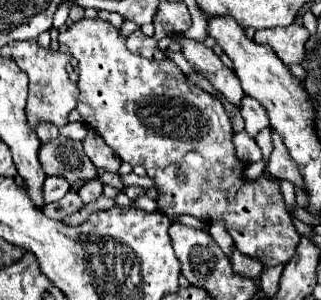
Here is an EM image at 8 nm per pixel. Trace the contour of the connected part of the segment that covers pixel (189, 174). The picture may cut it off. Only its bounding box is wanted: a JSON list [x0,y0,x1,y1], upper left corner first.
[59,18,299,266]

